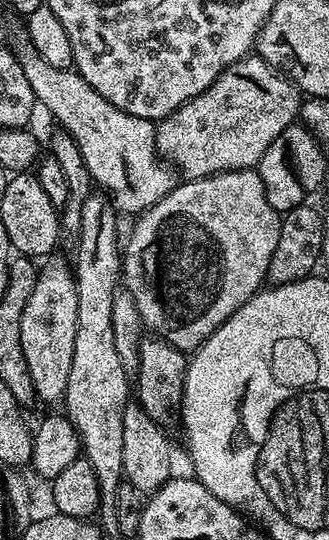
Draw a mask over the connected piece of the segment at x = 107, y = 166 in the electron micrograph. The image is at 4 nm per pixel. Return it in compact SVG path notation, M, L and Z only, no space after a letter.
M33 44L18 47L17 61L31 85L36 103L57 120L79 146L90 181L97 184L118 213L140 214L155 206L175 186L175 172L157 155L157 129L154 121L135 118L119 106L111 106L99 90L91 90L87 82L71 68L52 67Z

